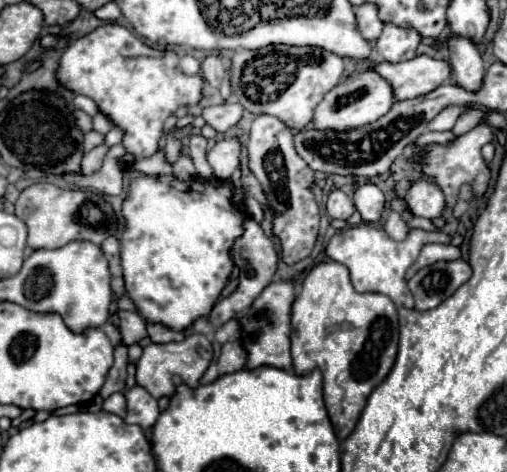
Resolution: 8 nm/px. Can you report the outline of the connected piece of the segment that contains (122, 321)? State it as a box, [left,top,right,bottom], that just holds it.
[119,311,147,347]

